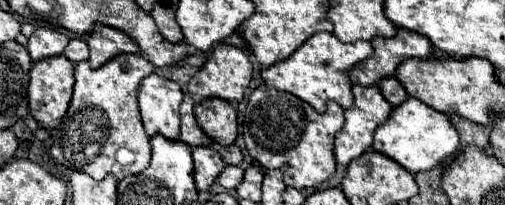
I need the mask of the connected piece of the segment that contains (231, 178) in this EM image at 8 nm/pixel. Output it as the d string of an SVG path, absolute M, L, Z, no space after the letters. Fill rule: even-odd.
M225 166L223 172L219 174L219 184L223 188L235 188L237 184L241 184L243 178L243 166Z

